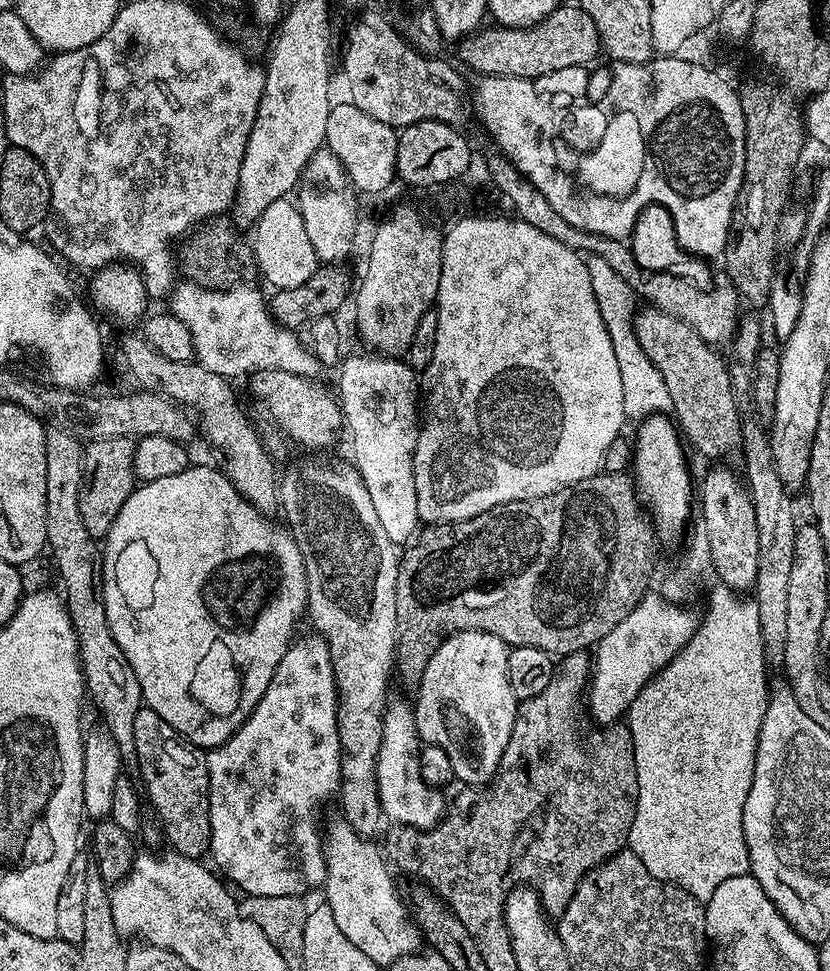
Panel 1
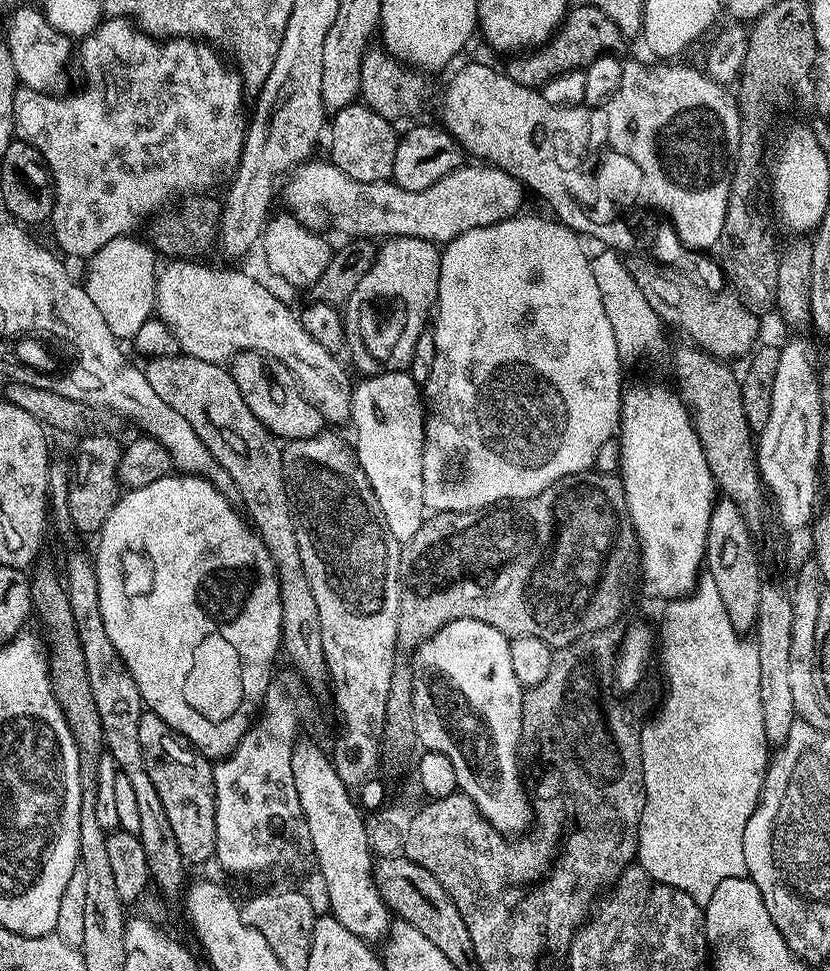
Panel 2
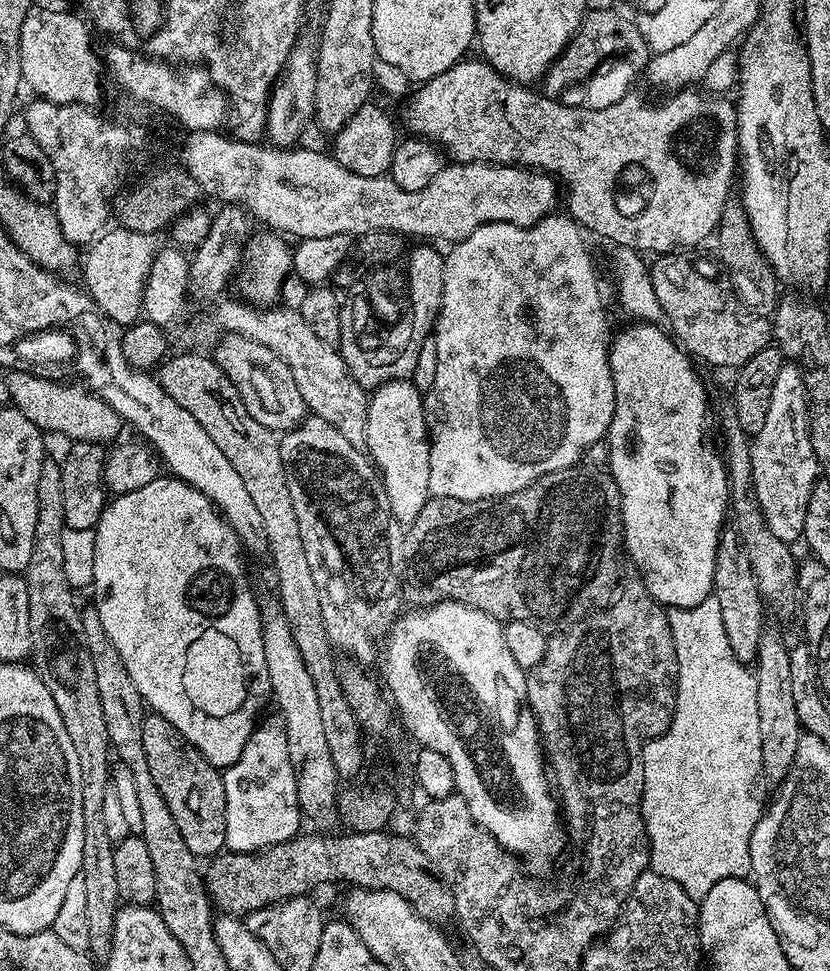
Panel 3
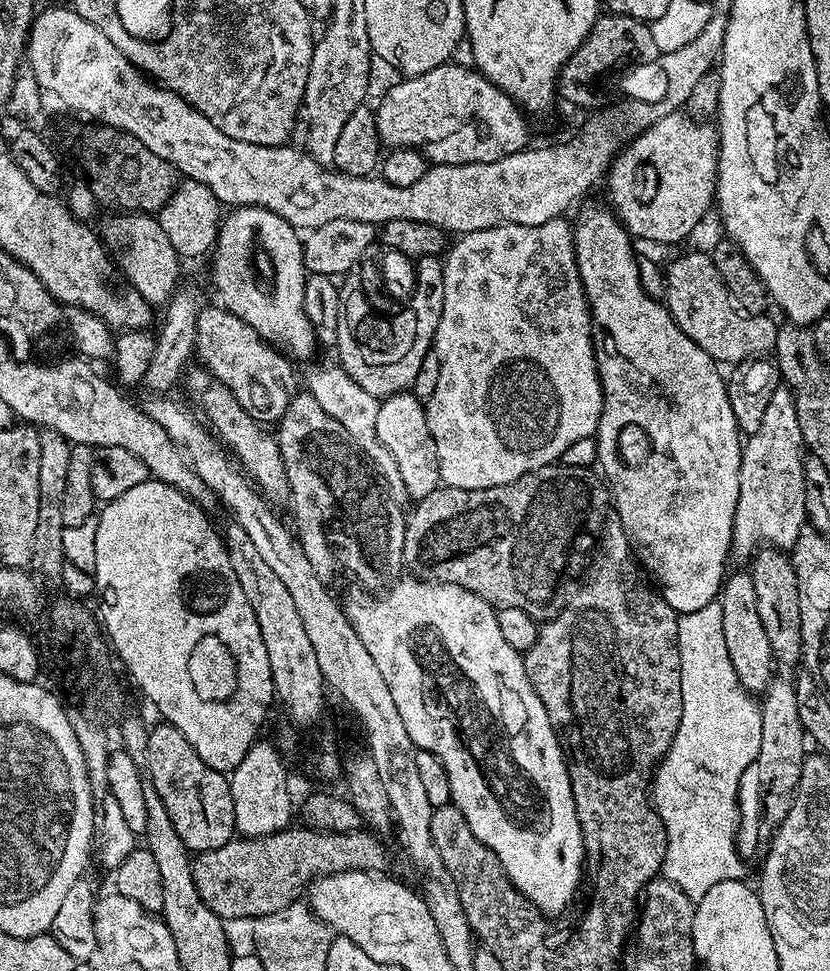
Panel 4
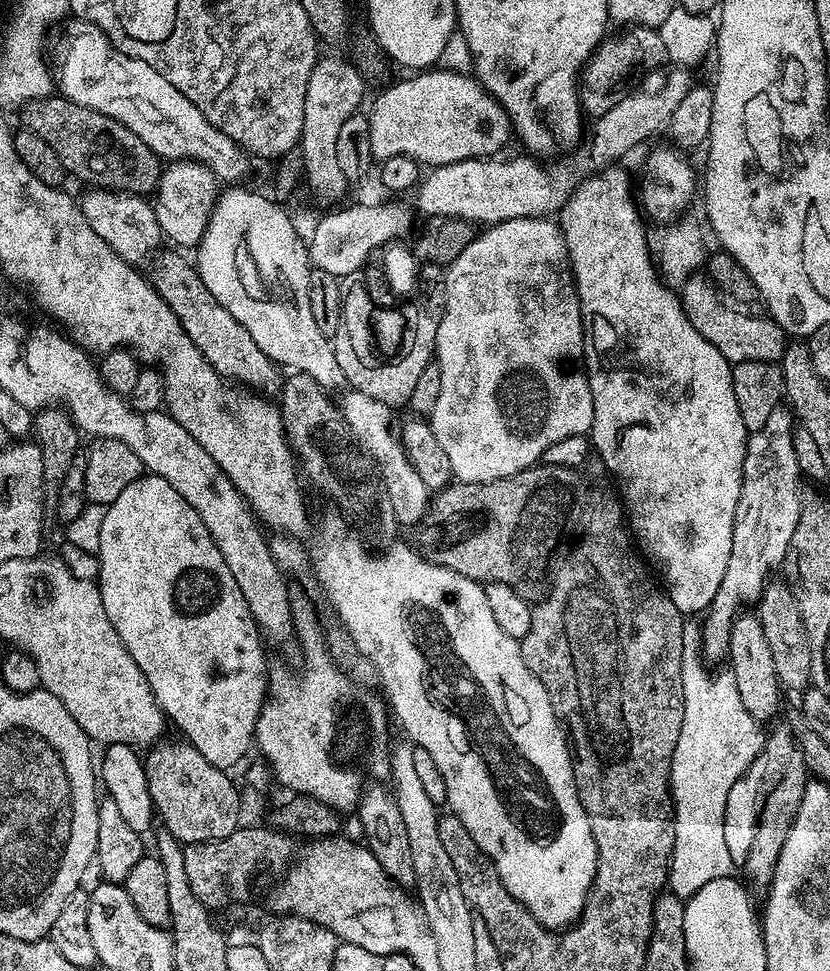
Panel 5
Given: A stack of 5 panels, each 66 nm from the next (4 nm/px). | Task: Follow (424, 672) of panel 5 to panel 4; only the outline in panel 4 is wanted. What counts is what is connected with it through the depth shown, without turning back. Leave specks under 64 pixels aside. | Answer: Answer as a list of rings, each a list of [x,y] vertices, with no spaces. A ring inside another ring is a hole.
[[[397,579],[389,587],[393,588],[377,600],[364,592],[350,597],[348,604],[346,602],[348,621],[354,626],[358,638],[362,638],[362,646],[366,646],[370,658],[374,658],[378,670],[382,673],[386,687],[390,689],[390,695],[394,698],[394,706],[398,706],[398,714],[406,725],[406,734],[410,734],[419,751],[434,754],[434,758],[438,758],[438,762],[446,766],[446,778],[450,778],[451,803],[455,804],[458,810],[462,810],[462,818],[466,818],[470,830],[474,830],[474,838],[478,838],[478,842],[494,850],[502,870],[508,875],[509,882],[532,903],[534,908],[546,916],[559,917],[569,911],[568,903],[571,902],[572,895],[574,900],[582,884],[582,877],[586,871],[584,839],[578,810],[574,806],[566,753],[555,726],[550,722],[550,714],[546,714],[542,698],[538,698],[538,694],[534,694],[534,686],[530,686],[530,678],[524,669],[524,657],[521,652],[514,650],[514,646],[510,646],[510,642],[506,642],[506,637],[498,626],[496,608],[485,602],[478,594],[462,586],[438,584],[435,580],[404,579]]]

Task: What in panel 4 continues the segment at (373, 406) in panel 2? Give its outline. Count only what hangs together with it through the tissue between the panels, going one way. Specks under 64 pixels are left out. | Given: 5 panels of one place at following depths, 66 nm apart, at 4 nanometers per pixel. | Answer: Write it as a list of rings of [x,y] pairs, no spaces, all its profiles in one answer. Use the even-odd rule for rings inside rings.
[[[406,391],[381,399],[378,410],[378,442],[382,442],[382,446],[394,454],[394,462],[398,462],[398,474],[402,474],[404,492],[412,495],[413,501],[441,487],[438,450],[434,446],[424,409],[421,400],[413,396],[411,391]]]

